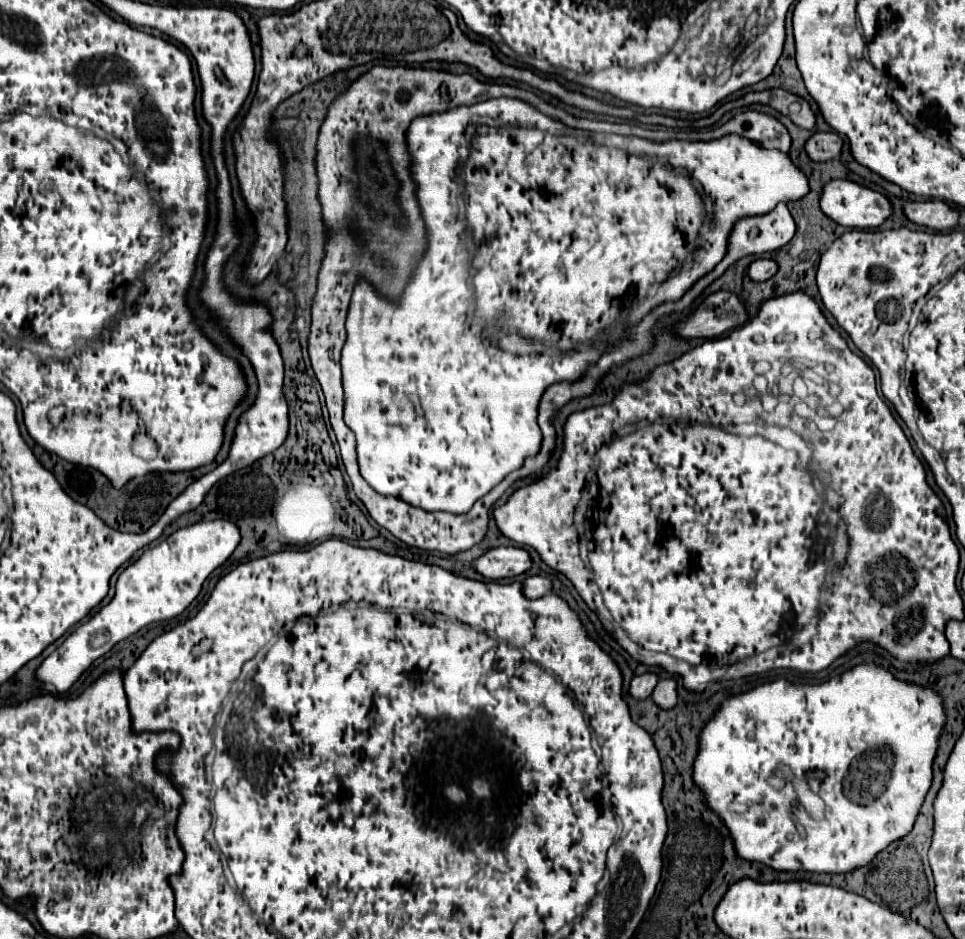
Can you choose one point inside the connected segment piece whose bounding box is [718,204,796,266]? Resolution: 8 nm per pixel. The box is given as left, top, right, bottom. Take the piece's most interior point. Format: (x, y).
(763, 234)

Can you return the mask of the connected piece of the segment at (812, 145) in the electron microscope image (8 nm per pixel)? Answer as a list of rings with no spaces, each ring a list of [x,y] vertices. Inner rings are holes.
[[[814,132],[806,142],[806,152],[814,162],[828,162],[840,156],[844,140],[836,132]]]

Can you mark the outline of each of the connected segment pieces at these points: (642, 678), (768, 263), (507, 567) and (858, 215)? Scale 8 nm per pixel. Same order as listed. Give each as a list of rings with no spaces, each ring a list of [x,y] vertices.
[[[656,672],[638,674],[638,676],[634,676],[634,680],[630,684],[630,694],[634,698],[648,698],[656,684],[658,684],[658,674]]]
[[[772,258],[756,260],[756,262],[752,262],[750,268],[748,268],[748,276],[750,276],[752,280],[756,280],[756,282],[766,282],[766,280],[770,280],[776,272],[778,272],[778,264],[776,264],[776,260],[772,260]]]
[[[500,546],[500,548],[492,548],[484,556],[480,556],[474,562],[474,568],[490,580],[514,578],[532,568],[532,556],[524,548]]]
[[[832,180],[830,184],[826,184],[820,204],[822,204],[822,210],[826,216],[830,216],[834,222],[838,222],[838,225],[846,228],[878,228],[878,226],[882,226],[884,220],[888,220],[892,216],[892,202],[884,194],[870,190],[862,184],[856,184],[852,180]]]

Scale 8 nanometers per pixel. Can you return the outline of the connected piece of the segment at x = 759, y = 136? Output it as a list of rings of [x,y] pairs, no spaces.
[[[744,110],[716,130],[700,130],[696,134],[688,132],[688,138],[696,136],[692,140],[710,140],[716,136],[732,134],[732,132],[736,132],[740,136],[748,136],[750,140],[756,140],[766,148],[770,148],[770,146],[780,148],[782,152],[788,152],[790,144],[792,144],[792,138],[790,138],[786,126],[778,118],[756,112],[756,110]]]

